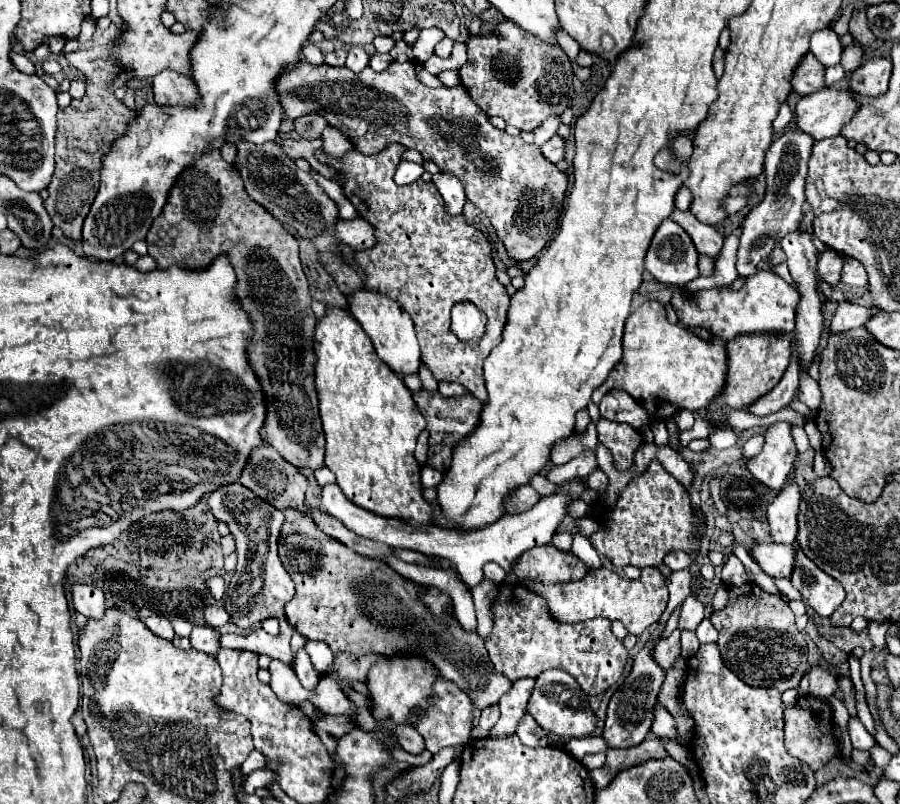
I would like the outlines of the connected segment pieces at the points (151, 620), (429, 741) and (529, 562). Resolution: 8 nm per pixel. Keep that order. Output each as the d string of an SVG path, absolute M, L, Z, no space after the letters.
M147 617L145 619L145 625L161 639L167 639L167 641L173 641L175 637L175 631L173 631L173 625L169 619L165 617Z
M439 677L433 683L433 691L429 697L429 705L425 707L427 713L423 715L413 715L411 721L413 727L419 731L419 735L425 739L425 747L427 751L431 751L433 755L443 749L443 747L457 747L457 745L467 745L471 741L471 729L473 729L473 701L467 697L467 693L463 693L453 681L447 681L443 677Z
M541 545L523 553L511 567L519 581L541 581L549 583L571 583L579 581L589 567L581 563L571 551L563 553L553 545Z

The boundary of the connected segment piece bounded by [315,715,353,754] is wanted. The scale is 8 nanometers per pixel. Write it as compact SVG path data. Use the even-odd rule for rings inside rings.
M325 715L323 721L319 721L319 725L315 725L315 733L319 735L319 739L325 743L329 753L335 752L335 739L343 737L349 729L351 729L351 719L341 715L341 717L333 717L333 715Z

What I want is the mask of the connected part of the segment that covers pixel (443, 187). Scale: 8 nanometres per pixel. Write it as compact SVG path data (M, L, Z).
M439 172L437 175L433 175L433 183L437 185L441 197L445 199L449 213L459 215L465 205L465 189L463 189L463 183L459 181L459 177L455 177L451 173Z

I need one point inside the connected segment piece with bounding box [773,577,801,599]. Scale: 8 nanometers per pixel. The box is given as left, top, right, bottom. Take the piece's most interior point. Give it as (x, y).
(784, 585)

